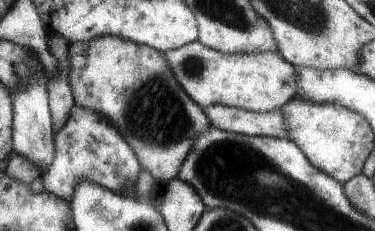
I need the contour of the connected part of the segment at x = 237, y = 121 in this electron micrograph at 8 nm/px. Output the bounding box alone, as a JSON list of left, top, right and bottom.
[203,104,288,138]

